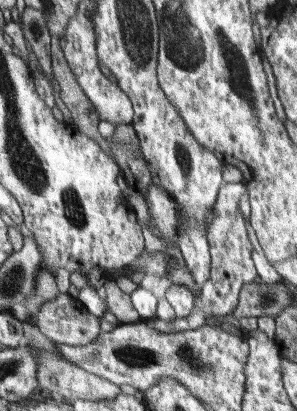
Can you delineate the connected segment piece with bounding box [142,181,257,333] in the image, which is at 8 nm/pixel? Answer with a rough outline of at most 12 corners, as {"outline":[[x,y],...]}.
{"outline":[[244,182],[224,183],[209,220],[210,278],[192,311],[158,331],[194,330],[232,315],[257,275]]}

